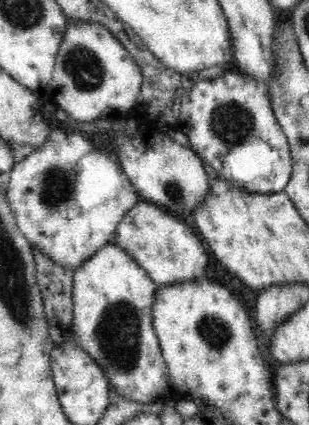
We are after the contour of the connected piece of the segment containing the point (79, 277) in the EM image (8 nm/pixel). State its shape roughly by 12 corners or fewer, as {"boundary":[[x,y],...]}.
{"boundary":[[110,243],[75,271],[71,342],[116,393],[177,400],[156,284]]}

